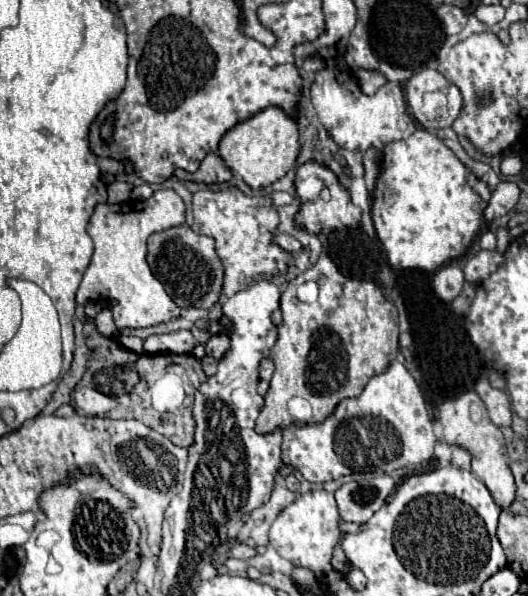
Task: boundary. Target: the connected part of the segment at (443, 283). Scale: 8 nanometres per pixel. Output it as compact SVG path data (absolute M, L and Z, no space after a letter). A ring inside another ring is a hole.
M448 263L448 265L440 267L432 277L434 293L444 303L450 303L456 295L460 295L462 285L464 285L464 273L456 263Z

